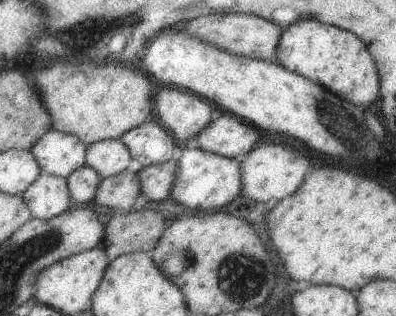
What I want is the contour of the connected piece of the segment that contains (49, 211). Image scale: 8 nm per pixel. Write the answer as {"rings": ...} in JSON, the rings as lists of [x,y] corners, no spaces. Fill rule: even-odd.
{"rings":[[[41,173],[23,193],[23,203],[27,205],[31,217],[47,221],[59,217],[69,207],[67,179]]]}

